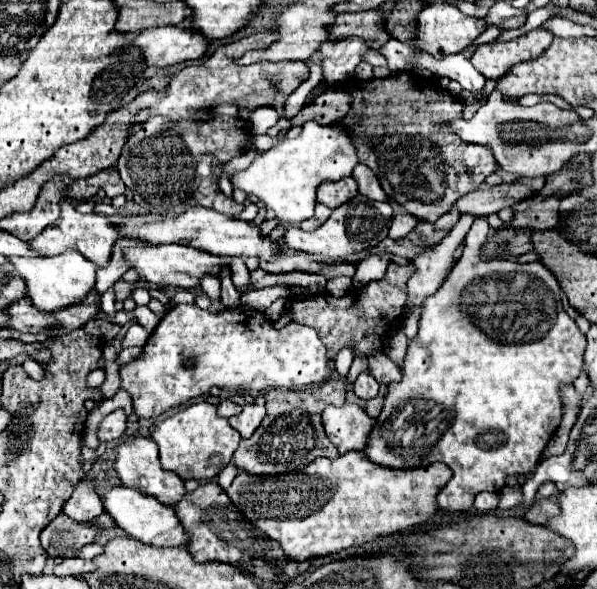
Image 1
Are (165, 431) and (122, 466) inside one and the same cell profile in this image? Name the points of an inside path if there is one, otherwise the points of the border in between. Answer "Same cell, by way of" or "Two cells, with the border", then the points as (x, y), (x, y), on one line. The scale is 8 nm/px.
Two cells, with the border (150, 436), (158, 445), (160, 462), (163, 469), (176, 473), (184, 480)

